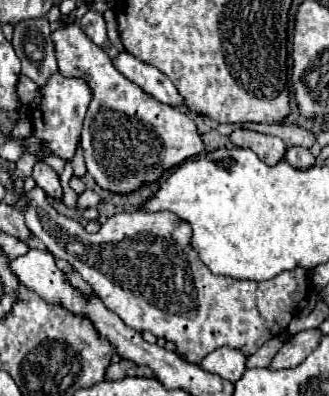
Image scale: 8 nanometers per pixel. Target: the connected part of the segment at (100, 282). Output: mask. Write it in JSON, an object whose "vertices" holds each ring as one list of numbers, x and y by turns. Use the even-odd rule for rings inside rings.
{"vertices":[[35,186,31,192,23,192,23,196,27,196,27,204,25,204,25,212,23,212,23,214,25,214,25,224,27,224,29,230,47,246,47,250,49,250,55,258,67,260,67,262,83,276,83,280,93,288,93,292,105,302,105,306,107,306,109,310,113,310,115,314,119,314,121,320,123,320,127,326,135,328,137,332,149,330,149,332,153,332,155,336,163,336,163,338,175,342,175,344,177,344,177,352,179,352,185,360,195,362,195,364,197,364,205,354,209,354,209,352,213,352,215,348,221,348,221,346,229,346,229,348,241,350,245,356,255,354,269,338,279,336,279,334,285,332,287,324,291,322,291,318,293,318,295,312,297,312,297,302,303,300,303,298,307,296,309,288,311,288,311,272,305,270,305,268,295,268,295,270,281,272,279,276,275,276,275,278,271,278,271,280,265,280,265,282,251,282,251,280,235,280,235,278,229,278,229,276,215,276,215,274,201,262,199,254,189,246,189,226,185,226,185,222,177,222,177,218,173,218,173,214,169,214,169,212,157,212,157,214,145,214,145,212,139,212,139,210,121,212,121,214,111,216,111,218,101,226,101,230,99,230,97,234,89,234,77,220,71,220,71,218,59,214,59,212,53,208,53,204,49,202,47,194,45,194,39,186],[211,300,215,300,215,308,213,308,213,310,209,308,209,302,211,302]]}

